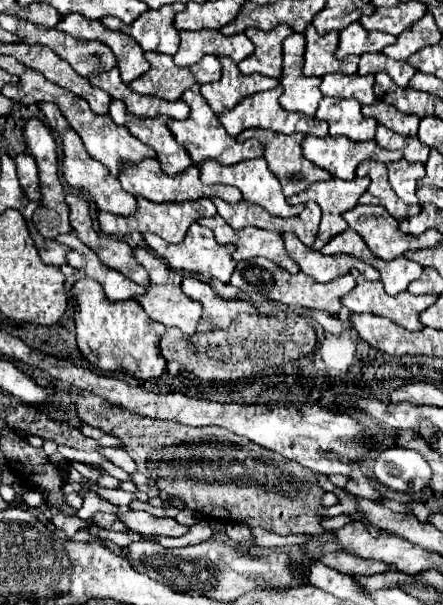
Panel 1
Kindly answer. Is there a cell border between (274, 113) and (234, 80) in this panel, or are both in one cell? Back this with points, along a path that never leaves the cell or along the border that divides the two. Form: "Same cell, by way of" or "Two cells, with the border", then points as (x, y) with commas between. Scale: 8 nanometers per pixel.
Two cells, with the border (219, 117), (227, 113), (227, 111), (236, 109), (236, 106), (239, 106), (248, 96), (272, 90), (272, 88), (280, 85)

